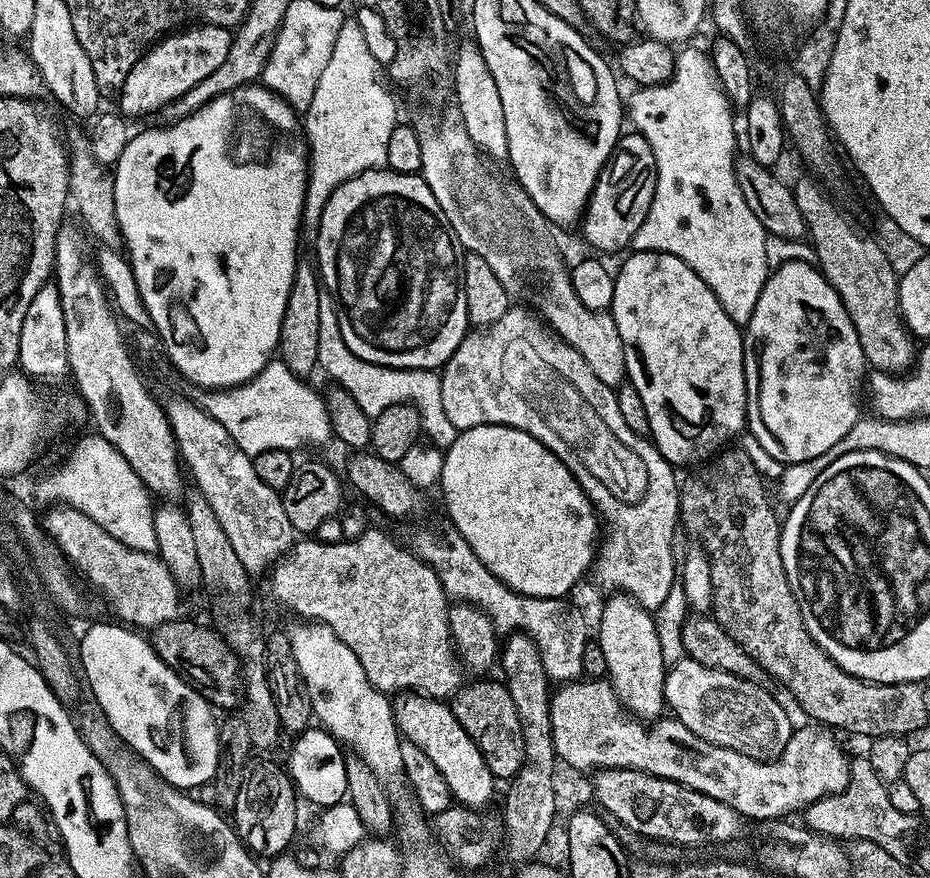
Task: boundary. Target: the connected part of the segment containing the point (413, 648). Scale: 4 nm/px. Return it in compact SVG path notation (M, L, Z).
M370 530L363 534L358 541L344 541L343 544L321 544L315 538L304 538L271 569L271 576L272 592L276 595L277 602L282 607L289 608L301 621L325 624L330 630L334 630L334 634L338 634L338 638L342 638L342 642L346 642L346 646L350 646L350 650L354 650L358 662L362 662L362 670L366 670L366 678L379 692L385 694L419 694L432 696L436 700L444 700L455 697L456 693L464 687L466 672L458 659L456 646L453 644L450 618L448 617L450 597L445 594L442 582L434 569L426 562L422 562L411 547L404 545L403 548L394 537L387 536L384 532Z

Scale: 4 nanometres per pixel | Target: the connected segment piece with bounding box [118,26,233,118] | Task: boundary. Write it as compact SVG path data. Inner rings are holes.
M192 26L187 30L177 31L155 45L132 68L130 78L126 78L126 86L118 93L119 111L125 117L148 116L159 113L160 109L173 104L182 94L194 90L198 82L206 82L222 62L226 62L226 54L230 54L233 33L226 28L211 26Z

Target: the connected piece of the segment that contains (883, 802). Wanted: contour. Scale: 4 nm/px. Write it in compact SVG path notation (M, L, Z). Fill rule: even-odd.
M868 758L853 759L852 777L848 787L836 796L827 796L817 804L809 804L806 815L808 815L807 827L817 836L837 842L865 840L877 844L882 850L886 850L886 854L898 857L905 855L904 839L914 824L913 817L901 814L891 804L888 784L875 772Z

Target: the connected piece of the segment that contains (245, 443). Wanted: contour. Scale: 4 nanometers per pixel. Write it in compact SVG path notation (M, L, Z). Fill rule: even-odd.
M276 358L252 379L251 384L217 391L213 395L216 397L213 398L211 407L216 420L228 428L234 442L238 442L238 446L247 456L266 454L266 450L286 450L296 454L299 453L299 448L304 448L307 444L324 444L334 436L325 397L320 397L314 389L307 388L306 385L308 384L295 376L280 358Z

